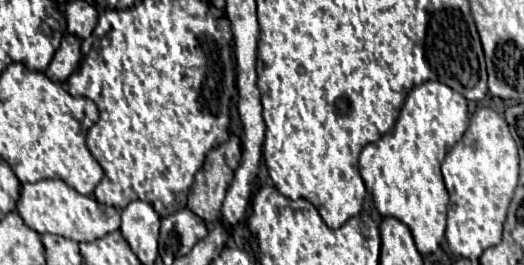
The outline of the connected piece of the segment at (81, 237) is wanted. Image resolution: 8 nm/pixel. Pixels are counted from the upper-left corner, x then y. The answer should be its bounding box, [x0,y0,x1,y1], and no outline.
[16,179,120,243]

